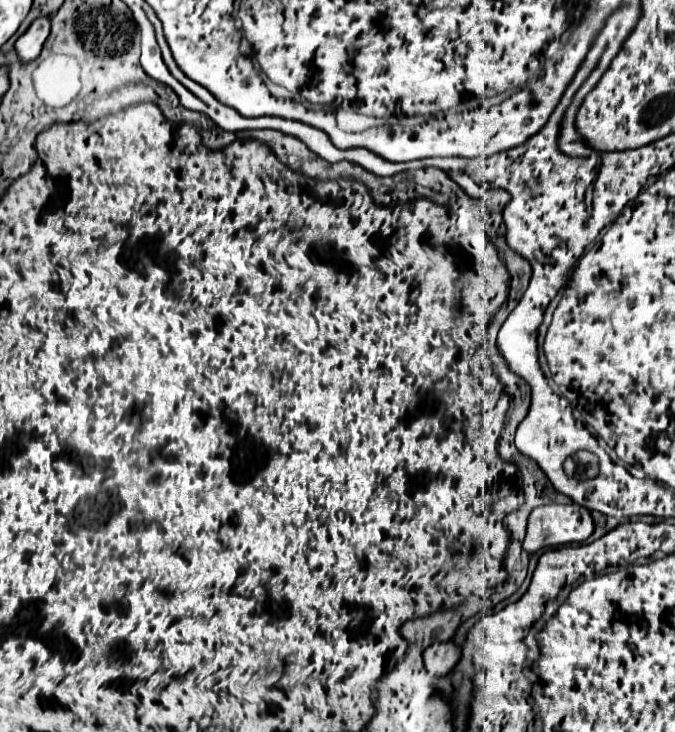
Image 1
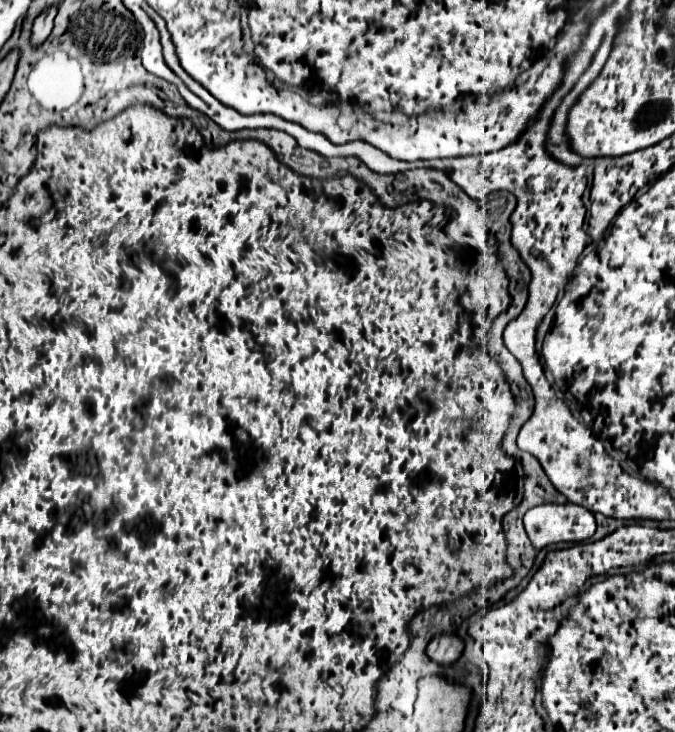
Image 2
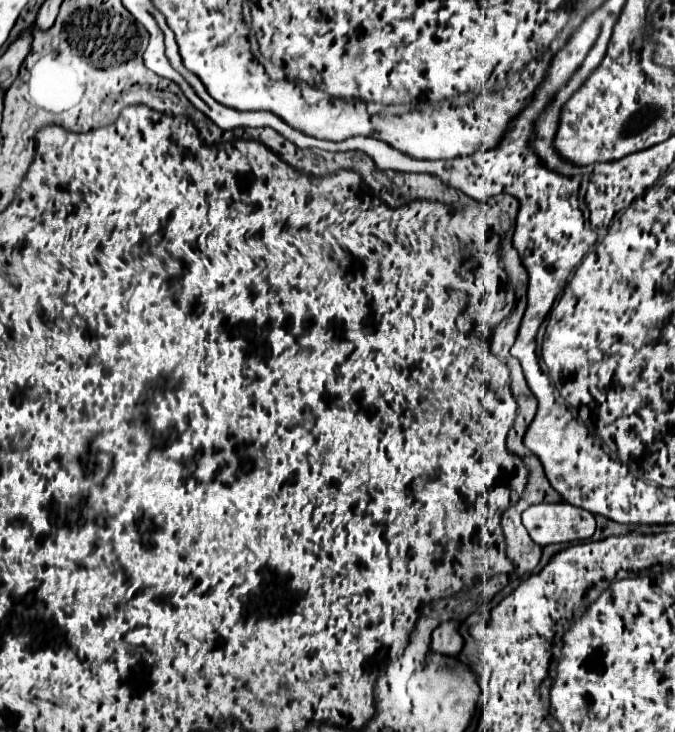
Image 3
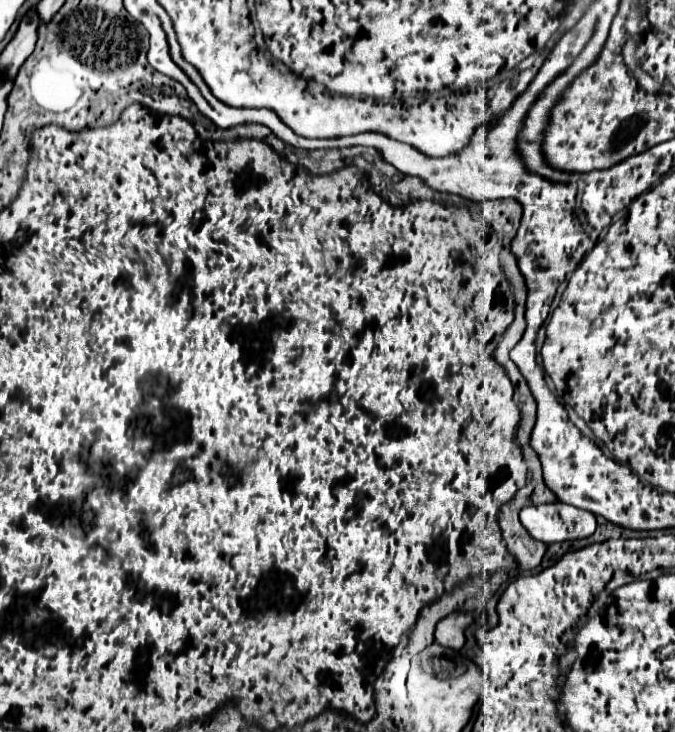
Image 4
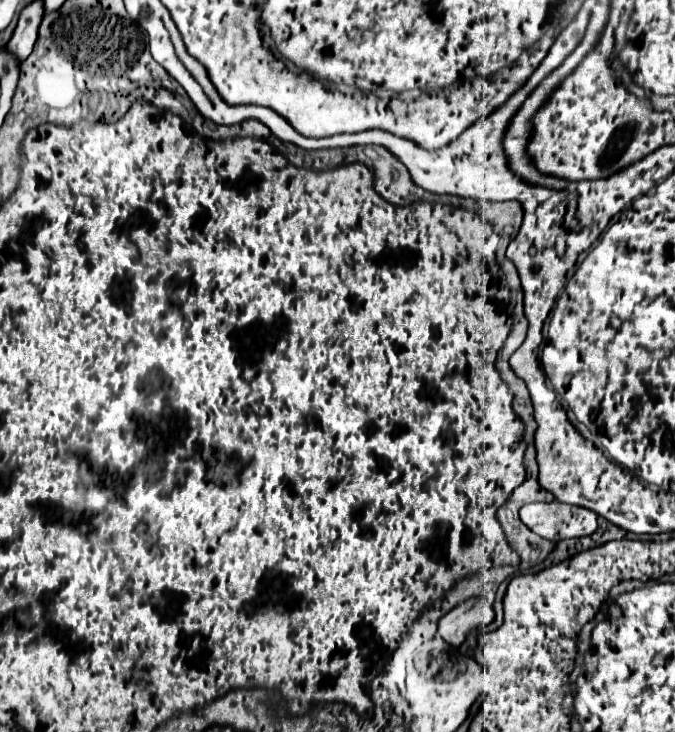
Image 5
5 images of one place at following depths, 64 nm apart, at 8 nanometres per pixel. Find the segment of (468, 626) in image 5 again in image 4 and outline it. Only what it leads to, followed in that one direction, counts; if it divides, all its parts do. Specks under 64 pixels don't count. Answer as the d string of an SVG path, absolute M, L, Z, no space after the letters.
M454 612L438 622L434 638L440 646L450 650L460 650L464 646L464 628L474 620L474 614Z

